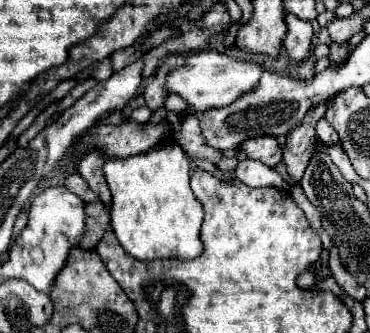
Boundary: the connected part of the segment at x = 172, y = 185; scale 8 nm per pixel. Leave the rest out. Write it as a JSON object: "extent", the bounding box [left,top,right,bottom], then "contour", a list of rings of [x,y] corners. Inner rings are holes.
{"extent":[104,142,204,262],"contour":[[[162,142],[144,154],[128,156],[122,160],[106,160],[104,178],[112,194],[110,224],[118,242],[128,254],[150,262],[154,258],[190,260],[202,252],[200,226],[202,226],[204,212],[202,212],[200,202],[190,190],[190,162],[184,150],[176,142]]]}

